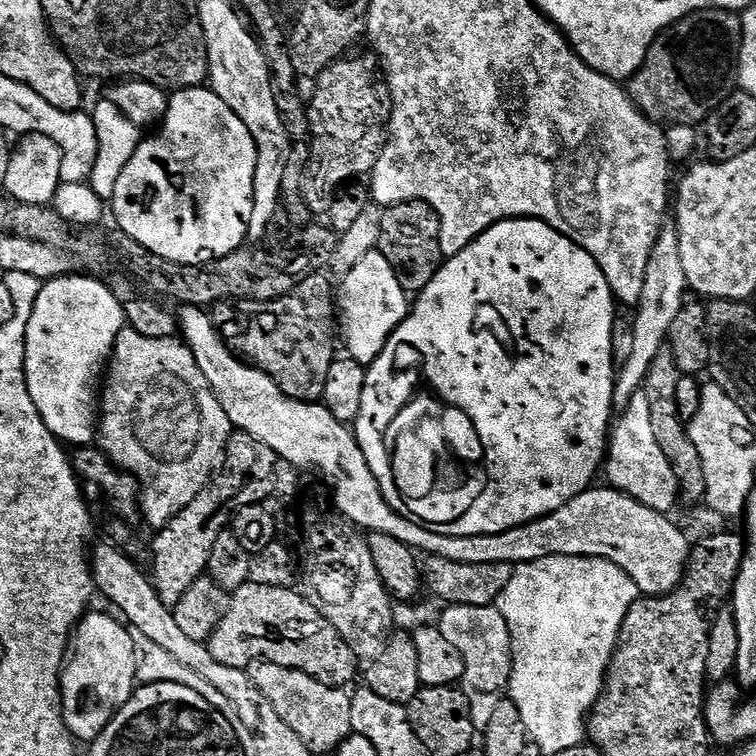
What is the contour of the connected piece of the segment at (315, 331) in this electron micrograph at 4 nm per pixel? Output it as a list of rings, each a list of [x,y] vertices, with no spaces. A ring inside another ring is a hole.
[[[324,274],[304,277],[293,292],[280,296],[277,300],[264,303],[237,302],[222,300],[211,305],[210,315],[213,324],[220,329],[224,343],[254,368],[261,368],[270,379],[279,384],[281,390],[292,400],[320,402],[324,399],[327,376],[332,374],[332,366],[337,359],[338,348],[338,309],[334,303],[334,284]]]

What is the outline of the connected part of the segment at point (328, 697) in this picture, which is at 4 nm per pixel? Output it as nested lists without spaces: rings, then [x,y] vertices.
[[[256,660],[253,664],[248,665],[246,671],[248,677],[254,682],[254,686],[258,686],[258,690],[262,690],[262,694],[266,694],[270,706],[274,706],[274,710],[278,710],[278,718],[282,718],[282,722],[286,722],[286,726],[290,726],[290,730],[294,730],[294,734],[298,734],[298,738],[302,738],[302,742],[313,754],[335,753],[339,749],[340,743],[346,737],[353,735],[352,719],[350,718],[352,697],[344,688],[331,688],[310,678],[310,674],[304,674],[286,666],[271,664],[265,660]]]

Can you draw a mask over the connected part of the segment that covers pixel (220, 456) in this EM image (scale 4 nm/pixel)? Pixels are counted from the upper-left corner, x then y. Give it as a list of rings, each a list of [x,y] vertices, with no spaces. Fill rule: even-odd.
[[[125,326],[106,365],[102,407],[98,413],[98,447],[117,468],[133,476],[140,486],[139,511],[152,530],[165,528],[193,498],[207,488],[224,462],[224,451],[233,434],[226,410],[212,393],[206,374],[183,339],[146,338]]]

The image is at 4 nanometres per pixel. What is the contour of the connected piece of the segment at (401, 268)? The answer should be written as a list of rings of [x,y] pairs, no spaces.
[[[397,204],[389,211],[392,212],[389,216],[387,213],[381,217],[378,251],[394,266],[398,274],[399,284],[402,285],[405,292],[420,294],[423,293],[426,286],[432,284],[432,279],[440,275],[440,266],[446,257],[444,248],[440,245],[440,220],[435,214],[428,215],[429,217],[420,217],[414,209],[412,204]]]

